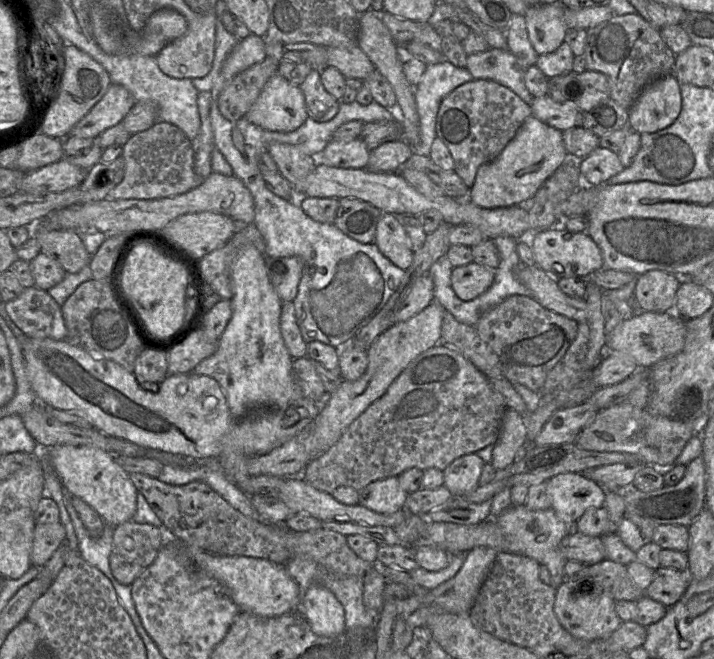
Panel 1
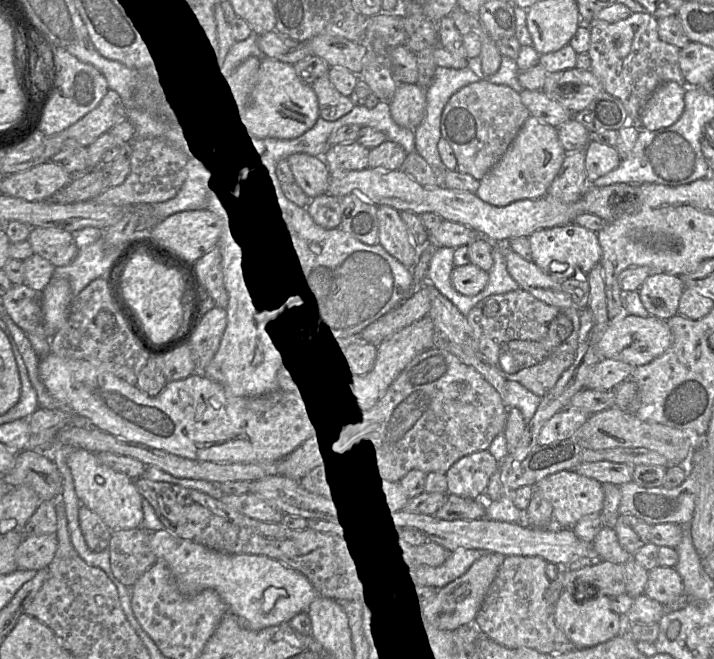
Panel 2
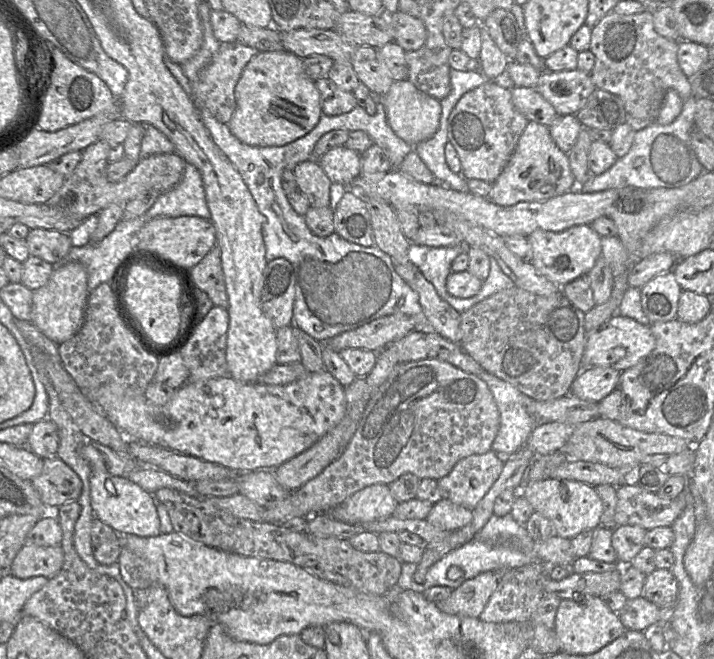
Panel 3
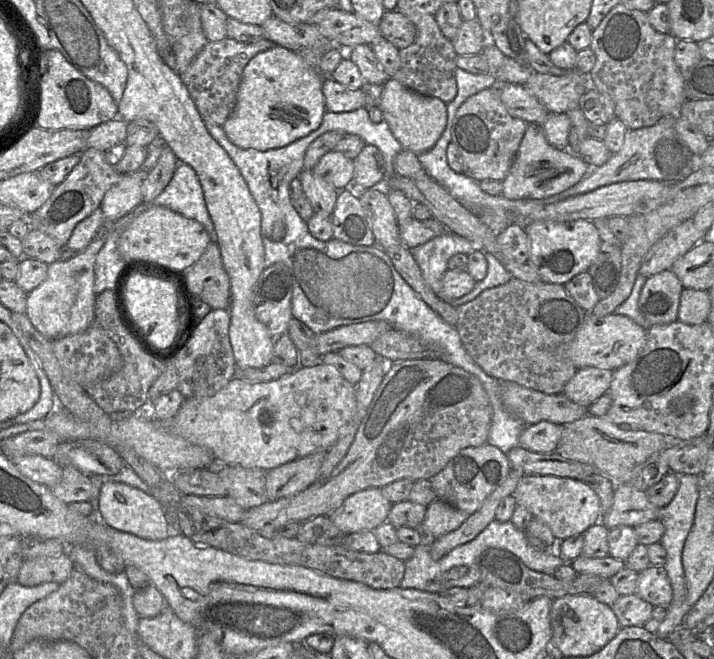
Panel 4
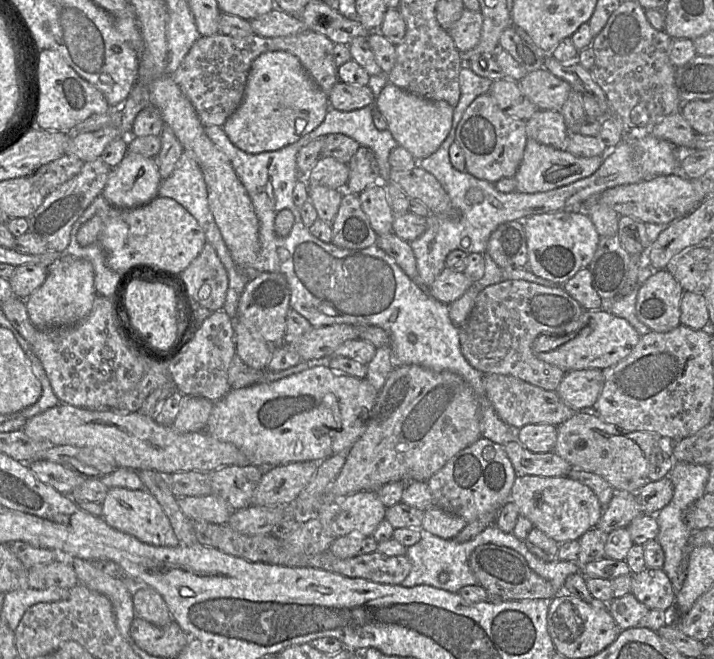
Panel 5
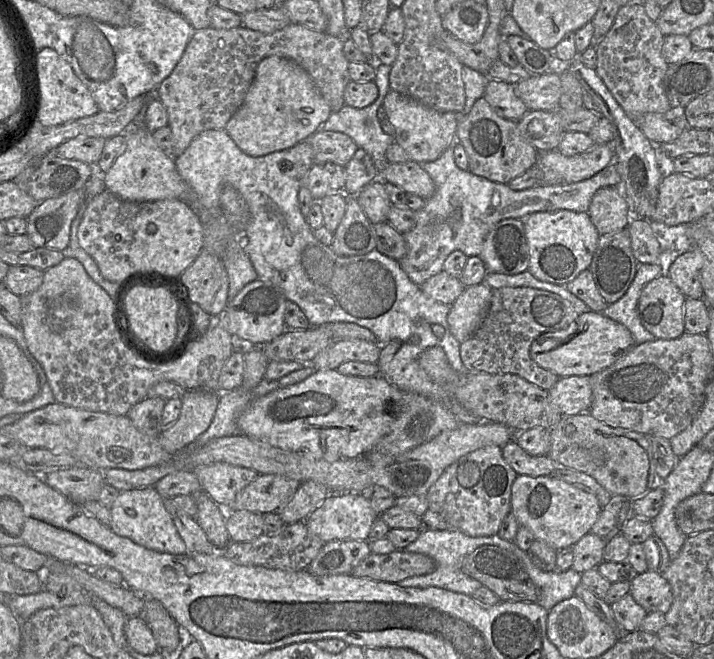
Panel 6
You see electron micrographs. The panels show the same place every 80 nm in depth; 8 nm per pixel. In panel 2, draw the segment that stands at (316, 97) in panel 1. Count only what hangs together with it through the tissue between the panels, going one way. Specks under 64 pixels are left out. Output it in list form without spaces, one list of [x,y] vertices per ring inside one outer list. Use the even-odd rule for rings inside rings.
[[[327,75],[315,80],[311,87],[317,96],[319,117],[326,121],[335,121],[341,118],[355,106],[350,96],[345,96],[336,90]]]

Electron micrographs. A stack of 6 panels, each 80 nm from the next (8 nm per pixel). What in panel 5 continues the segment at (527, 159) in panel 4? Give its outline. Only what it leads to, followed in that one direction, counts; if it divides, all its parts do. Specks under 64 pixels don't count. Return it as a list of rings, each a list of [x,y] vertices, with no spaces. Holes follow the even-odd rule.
[[[528,138],[523,159],[514,176],[516,190],[520,193],[547,192],[572,184],[594,174],[603,162],[602,156],[579,157],[566,150],[558,150]]]

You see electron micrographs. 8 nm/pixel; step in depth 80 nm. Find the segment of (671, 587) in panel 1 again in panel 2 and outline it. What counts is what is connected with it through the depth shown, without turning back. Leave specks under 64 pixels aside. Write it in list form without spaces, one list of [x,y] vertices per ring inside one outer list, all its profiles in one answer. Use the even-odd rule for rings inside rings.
[[[657,566],[648,573],[645,595],[666,605],[684,593],[681,576],[673,567]]]

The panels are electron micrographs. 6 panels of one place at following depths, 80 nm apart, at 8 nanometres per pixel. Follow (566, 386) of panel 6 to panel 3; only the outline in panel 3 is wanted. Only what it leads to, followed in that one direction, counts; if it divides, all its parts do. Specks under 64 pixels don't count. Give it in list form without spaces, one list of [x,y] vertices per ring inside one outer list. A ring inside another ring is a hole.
[[[585,366],[574,379],[569,393],[599,403],[618,387],[621,372],[605,366]]]

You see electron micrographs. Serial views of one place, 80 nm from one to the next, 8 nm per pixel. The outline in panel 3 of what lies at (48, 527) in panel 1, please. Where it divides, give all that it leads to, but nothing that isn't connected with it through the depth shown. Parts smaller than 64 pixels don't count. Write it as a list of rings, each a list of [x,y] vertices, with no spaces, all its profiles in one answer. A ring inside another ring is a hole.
[[[24,544],[14,558],[9,571],[19,579],[36,576],[50,579],[60,572],[63,563],[64,553],[61,546]]]

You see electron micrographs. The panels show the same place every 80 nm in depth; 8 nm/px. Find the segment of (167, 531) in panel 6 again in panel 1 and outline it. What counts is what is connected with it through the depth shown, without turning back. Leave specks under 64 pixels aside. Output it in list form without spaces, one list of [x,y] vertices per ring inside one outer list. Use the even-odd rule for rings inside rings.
[[[60,445],[44,451],[67,494],[85,501],[105,524],[116,527],[132,521],[137,510],[138,491],[115,456],[92,446]]]

